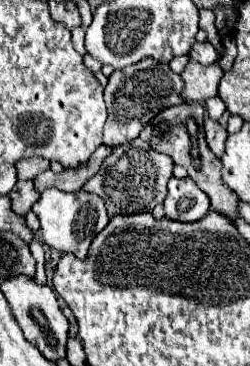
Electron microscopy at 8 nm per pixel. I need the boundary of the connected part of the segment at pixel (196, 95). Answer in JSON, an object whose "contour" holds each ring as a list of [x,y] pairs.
{"contour":[[[190,60],[182,72],[182,78],[186,82],[184,98],[190,102],[204,102],[210,96],[216,96],[222,76],[224,76],[224,70],[218,62],[210,66],[202,66]]]}

